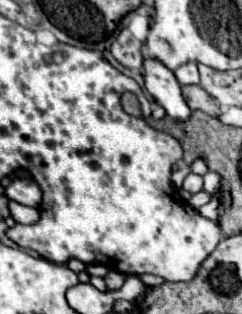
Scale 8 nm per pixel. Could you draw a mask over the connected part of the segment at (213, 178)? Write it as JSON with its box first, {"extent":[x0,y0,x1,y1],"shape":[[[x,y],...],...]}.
{"extent":[204,171,222,193],"shape":[[[208,171],[208,173],[204,175],[204,191],[208,191],[208,193],[216,193],[216,191],[220,189],[220,181],[222,181],[220,173],[216,173],[216,171]]]}

